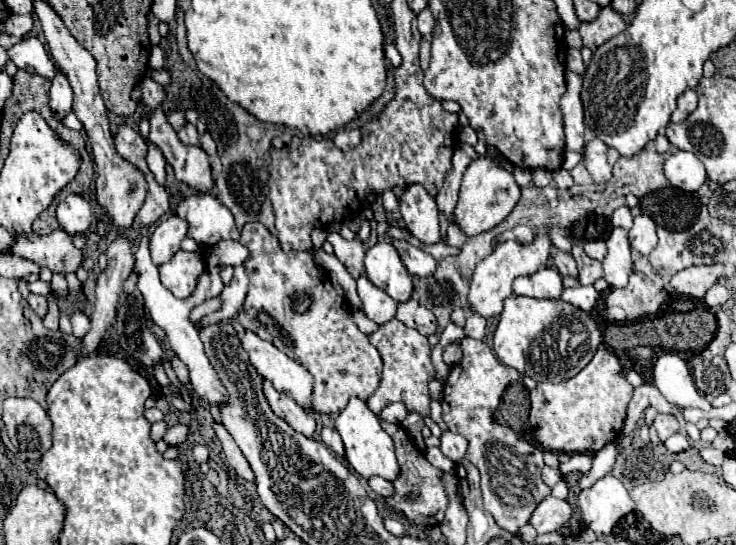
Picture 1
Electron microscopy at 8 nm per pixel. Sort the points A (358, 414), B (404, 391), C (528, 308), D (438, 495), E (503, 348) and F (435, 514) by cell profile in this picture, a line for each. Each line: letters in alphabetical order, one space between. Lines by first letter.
A
B
C E
D F

